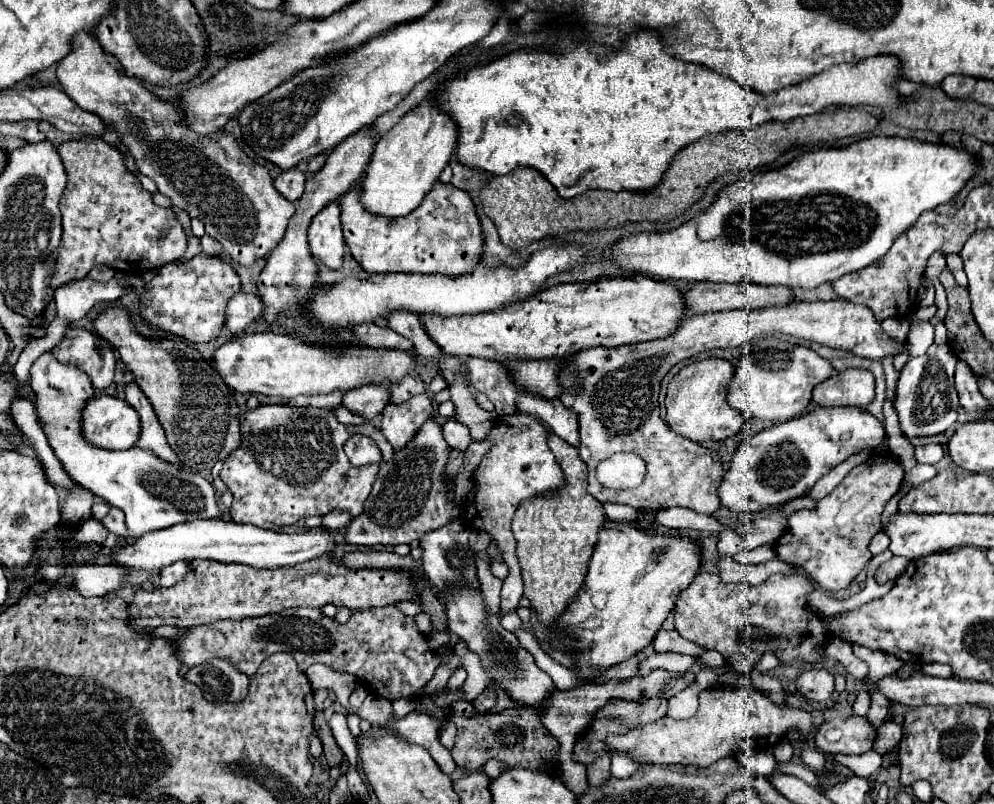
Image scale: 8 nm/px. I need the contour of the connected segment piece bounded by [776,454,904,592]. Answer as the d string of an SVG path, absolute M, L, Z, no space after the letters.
M874 454L834 488L832 494L818 500L814 510L796 510L788 516L790 532L784 532L776 544L782 562L804 570L822 588L836 592L846 588L870 562L868 544L880 530L880 514L886 502L900 490L904 470L888 454Z

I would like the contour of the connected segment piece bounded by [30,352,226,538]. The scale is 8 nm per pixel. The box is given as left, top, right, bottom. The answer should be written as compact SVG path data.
M44 352L30 368L30 384L36 394L34 404L38 420L66 474L78 486L102 498L110 506L124 510L132 538L140 538L140 534L170 528L188 520L224 518L226 512L216 506L216 492L212 484L200 474L160 460L152 450L142 450L138 446L128 450L104 450L84 438L82 410L94 396L94 386L88 374L76 366L60 364L52 352Z

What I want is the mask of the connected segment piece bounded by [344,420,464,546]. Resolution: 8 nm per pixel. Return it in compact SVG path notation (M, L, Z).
M426 420L416 436L394 452L390 462L380 464L380 472L372 486L364 512L352 518L344 532L344 542L350 546L398 546L422 538L426 530L436 530L450 520L460 518L460 506L448 502L446 462L450 446L442 436L442 426L436 420Z

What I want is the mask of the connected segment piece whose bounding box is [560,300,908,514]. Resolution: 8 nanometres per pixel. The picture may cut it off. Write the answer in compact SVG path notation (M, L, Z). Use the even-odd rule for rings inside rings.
M830 300L830 302L792 302L788 306L774 306L774 308L764 308L764 310L730 310L730 312L716 312L716 314L700 314L700 316L688 316L682 326L672 336L660 338L660 340L650 340L650 342L640 342L640 344L628 344L628 346L618 346L618 348L590 348L586 352L576 354L572 360L584 370L584 390L576 396L570 398L572 394L564 394L562 404L566 408L574 410L578 414L580 422L580 458L588 466L588 492L602 504L612 502L612 504L628 504L636 510L646 510L646 512L658 512L664 508L680 506L688 508L700 514L714 514L720 508L720 498L718 498L718 486L724 478L724 468L722 462L718 460L718 454L714 450L708 450L684 436L678 436L676 432L670 430L670 426L660 418L658 412L658 392L660 392L660 380L666 376L666 372L678 364L680 360L692 358L704 350L712 348L736 348L742 346L744 342L766 336L766 334L790 334L796 338L820 342L830 348L838 350L848 350L858 358L868 358L868 360L882 360L886 356L898 356L904 350L908 350L908 340L898 342L890 338L880 322L876 320L874 312L868 306L852 304L848 300ZM614 452L634 452L646 462L646 476L644 482L638 488L632 490L614 490L606 488L596 480L596 466L600 460L612 456Z

